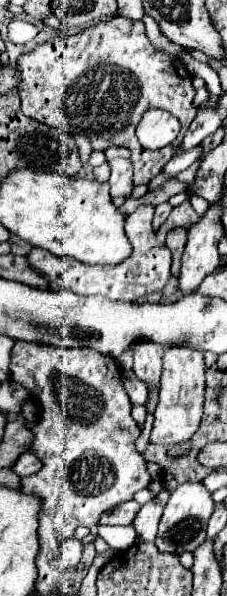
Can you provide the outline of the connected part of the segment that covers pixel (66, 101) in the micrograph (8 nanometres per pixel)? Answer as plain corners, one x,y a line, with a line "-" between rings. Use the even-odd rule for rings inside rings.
115,16
113,20
99,22
75,36
51,38
49,42
35,46
31,52
19,56
17,64
21,68
19,98
21,98
23,114
47,126
53,126
53,128
63,126
71,134
75,132
83,134
85,138
93,142
97,150
105,150
107,146
113,146
113,144
129,148
133,156
131,158
133,168
135,168
135,176
133,176
135,186
149,184
149,180
161,172
161,168
179,148
181,136
185,136
185,132
189,130
189,122
193,122
195,88
193,88
191,76
187,72
177,72
177,64
171,56
149,46
141,20
135,22
125,16
-
147,108
167,110
181,122
181,132
173,144
159,150
147,150
139,144
135,136
135,126

